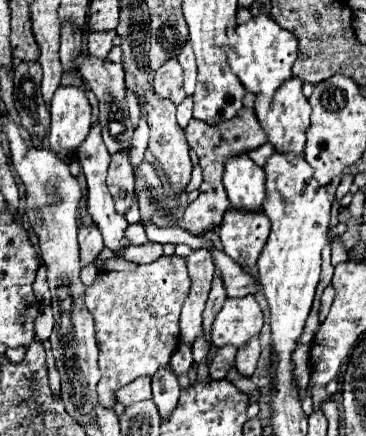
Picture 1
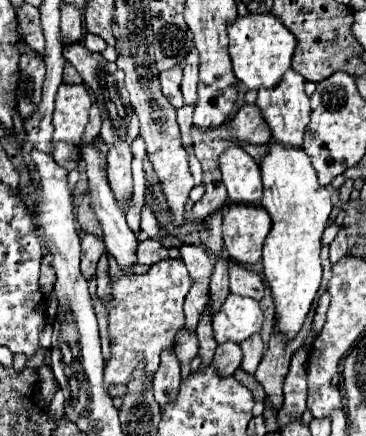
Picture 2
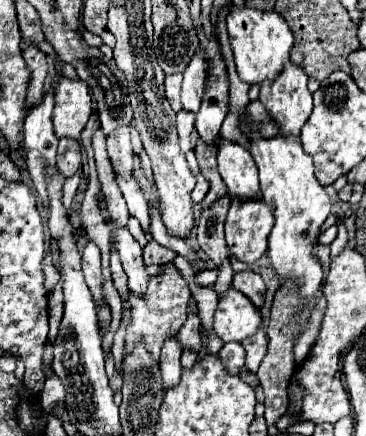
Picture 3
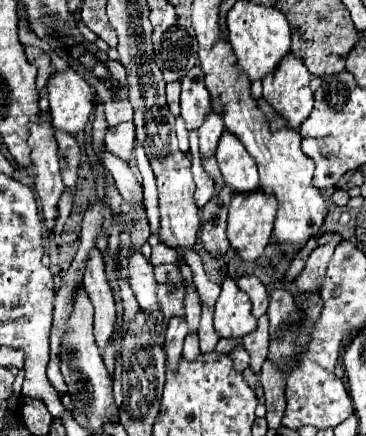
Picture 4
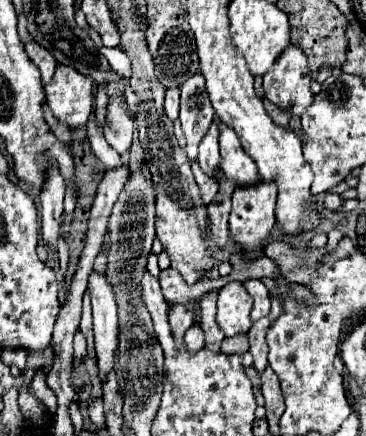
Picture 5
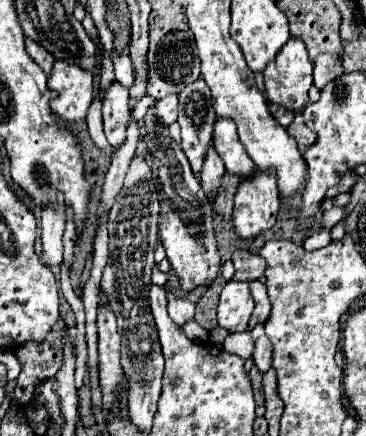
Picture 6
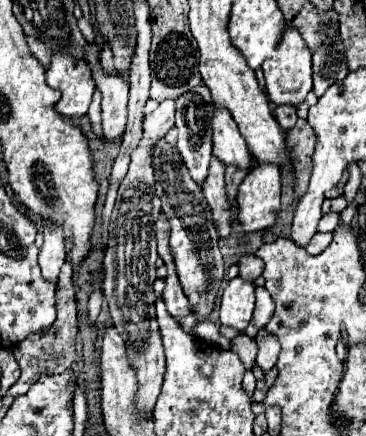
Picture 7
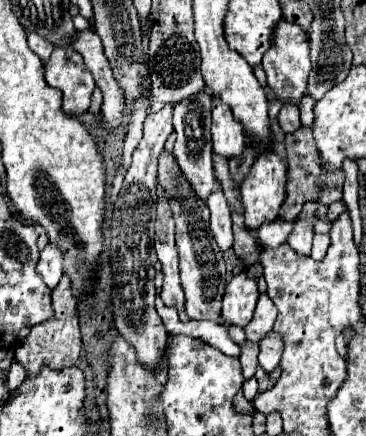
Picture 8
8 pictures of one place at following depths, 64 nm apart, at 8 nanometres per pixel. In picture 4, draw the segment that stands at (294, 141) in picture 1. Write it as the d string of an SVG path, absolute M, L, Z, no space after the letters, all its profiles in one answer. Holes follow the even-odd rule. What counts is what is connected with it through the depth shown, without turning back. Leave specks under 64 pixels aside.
M292 52L280 60L274 74L268 74L261 82L263 98L266 98L284 118L288 126L298 130L300 122L304 122L312 110L312 90L310 90L312 74L304 66L302 58Z

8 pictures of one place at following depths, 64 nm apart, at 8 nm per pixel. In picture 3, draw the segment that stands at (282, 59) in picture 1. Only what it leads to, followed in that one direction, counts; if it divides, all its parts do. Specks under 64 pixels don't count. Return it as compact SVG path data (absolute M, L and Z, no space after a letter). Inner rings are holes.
M232 8L228 14L228 34L230 34L230 44L236 60L236 70L238 76L248 82L248 84L262 84L266 80L274 80L278 72L284 68L288 62L290 48L294 44L292 32L286 24L286 20L270 10L258 10L258 8Z

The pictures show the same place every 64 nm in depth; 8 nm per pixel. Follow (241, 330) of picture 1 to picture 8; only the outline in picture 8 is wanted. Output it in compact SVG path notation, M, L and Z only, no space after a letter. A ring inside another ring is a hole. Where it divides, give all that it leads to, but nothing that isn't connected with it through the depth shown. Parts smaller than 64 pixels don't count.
M246 272L236 274L228 286L222 300L222 318L234 326L246 326L258 302L258 280L254 276L246 276Z

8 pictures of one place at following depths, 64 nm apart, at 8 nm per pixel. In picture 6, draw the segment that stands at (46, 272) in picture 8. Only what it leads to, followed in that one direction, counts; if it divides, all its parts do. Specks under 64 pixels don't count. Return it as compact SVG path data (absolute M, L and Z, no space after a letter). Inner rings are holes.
M64 202L42 210L42 258L40 262L48 268L62 264L62 234L64 234Z

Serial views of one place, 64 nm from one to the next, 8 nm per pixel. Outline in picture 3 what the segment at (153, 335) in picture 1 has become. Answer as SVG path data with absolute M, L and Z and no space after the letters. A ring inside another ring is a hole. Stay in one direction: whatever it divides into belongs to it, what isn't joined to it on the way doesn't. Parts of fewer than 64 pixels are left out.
M166 264L166 270L160 276L150 278L150 286L148 286L144 300L140 296L130 294L132 322L126 330L126 350L130 350L138 342L144 342L148 352L152 354L152 358L158 358L164 340L168 336L172 336L172 332L178 332L182 328L182 324L186 322L190 296L192 296L190 288L174 264Z

